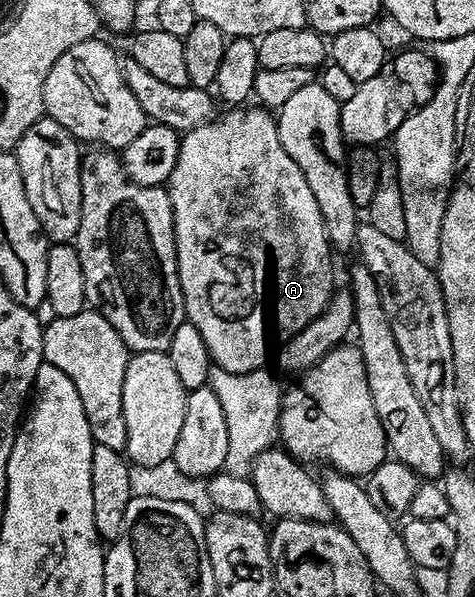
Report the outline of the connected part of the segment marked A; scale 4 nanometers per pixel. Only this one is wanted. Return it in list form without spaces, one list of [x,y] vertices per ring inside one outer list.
[[[232,108],[229,114],[216,116],[210,122],[202,123],[193,130],[183,131],[178,148],[178,160],[174,164],[174,172],[169,176],[166,189],[170,196],[170,204],[174,212],[174,240],[176,241],[176,267],[178,280],[184,297],[184,312],[187,321],[202,332],[202,340],[206,340],[208,355],[219,369],[231,374],[245,374],[251,370],[259,370],[265,365],[268,353],[272,350],[272,342],[283,344],[292,338],[306,324],[328,307],[334,293],[332,286],[332,254],[333,247],[328,240],[328,233],[322,220],[322,208],[318,208],[318,200],[314,200],[314,192],[310,192],[310,184],[306,184],[306,176],[302,168],[286,152],[280,139],[280,127],[277,119],[272,118],[267,109],[244,110],[248,108]]]

